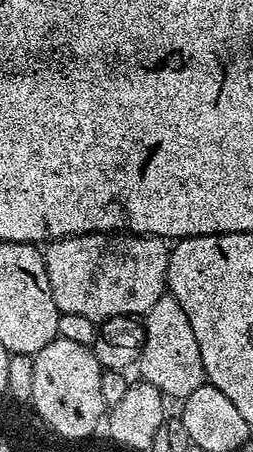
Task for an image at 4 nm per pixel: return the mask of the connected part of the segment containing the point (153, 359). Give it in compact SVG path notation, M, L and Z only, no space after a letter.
M171 293L161 296L153 308L145 315L147 335L143 348L139 351L137 370L140 370L142 381L153 384L168 399L182 400L205 384L203 365L201 364L201 348L197 348L197 336L193 336L193 328L189 328L189 316L177 304Z

